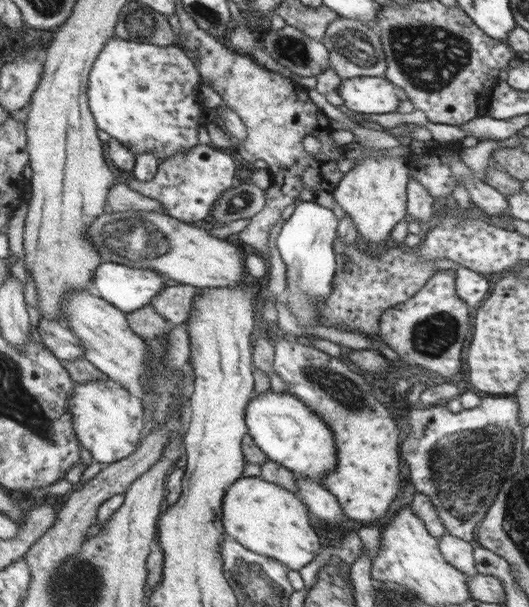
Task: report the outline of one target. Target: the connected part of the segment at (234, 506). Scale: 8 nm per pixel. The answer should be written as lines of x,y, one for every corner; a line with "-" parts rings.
260,476
235,480
223,496
223,528
247,550
279,560
287,570
300,571
320,553
321,540
310,523
308,509
296,494

